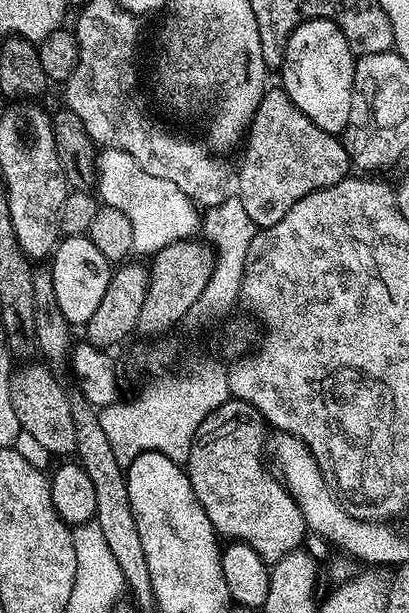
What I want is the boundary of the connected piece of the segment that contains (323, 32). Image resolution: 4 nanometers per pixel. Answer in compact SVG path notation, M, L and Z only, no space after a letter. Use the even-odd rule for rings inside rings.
M313 18L297 26L288 36L280 71L281 89L316 128L341 135L350 124L355 61L356 56L348 48L348 40L338 25L332 20Z

